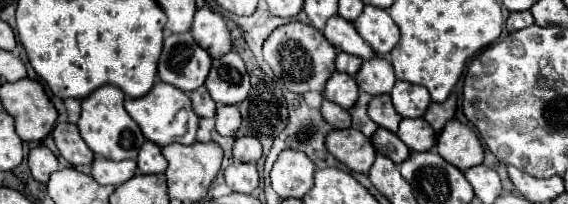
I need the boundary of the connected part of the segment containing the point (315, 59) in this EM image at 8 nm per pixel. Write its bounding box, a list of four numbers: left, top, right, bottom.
[264,21,362,93]

